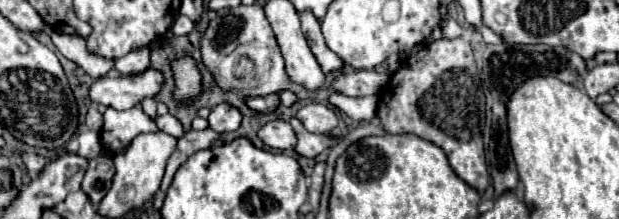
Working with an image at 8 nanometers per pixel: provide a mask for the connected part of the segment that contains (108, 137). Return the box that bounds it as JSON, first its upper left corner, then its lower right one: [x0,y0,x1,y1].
[99,106,157,156]

